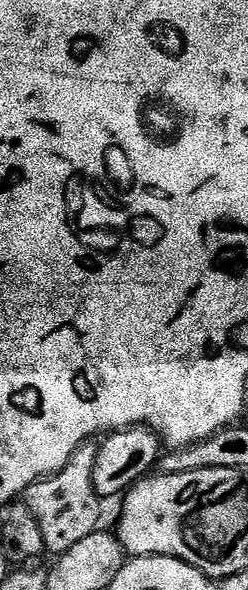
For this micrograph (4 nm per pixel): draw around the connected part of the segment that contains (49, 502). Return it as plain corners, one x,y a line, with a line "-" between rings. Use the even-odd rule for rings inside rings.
94,442
82,443
73,453
63,471
38,479
25,493
27,507
37,517
41,537
45,537
47,551
58,557
65,554
73,545
85,541
93,532
100,530
99,518
103,515
101,502
93,483
93,467
97,461
99,448

